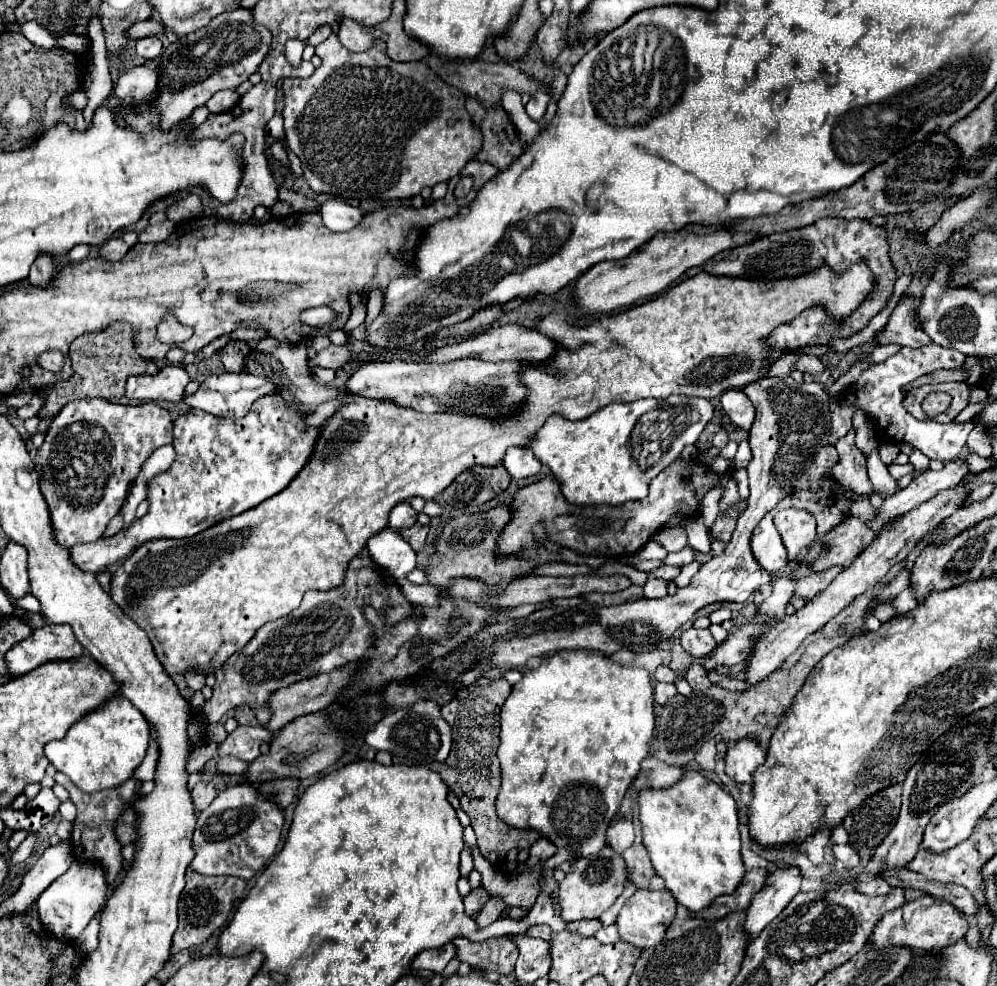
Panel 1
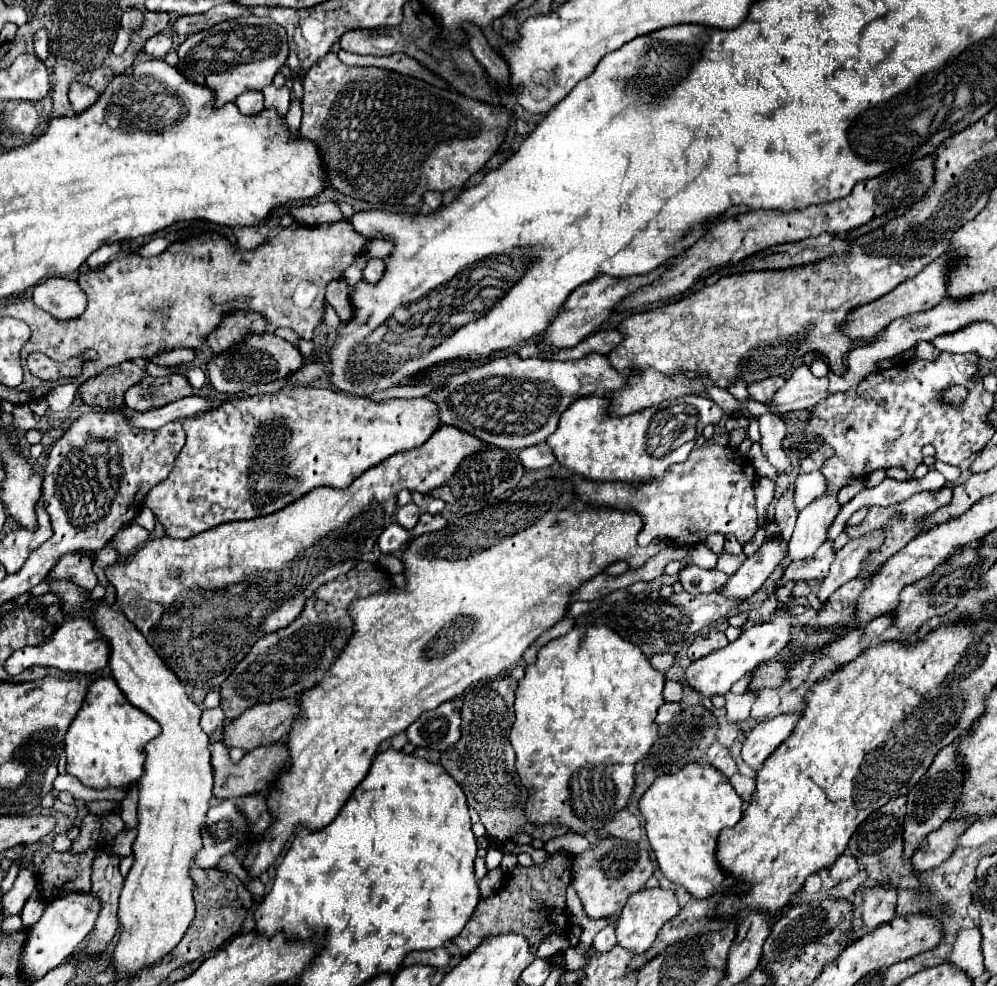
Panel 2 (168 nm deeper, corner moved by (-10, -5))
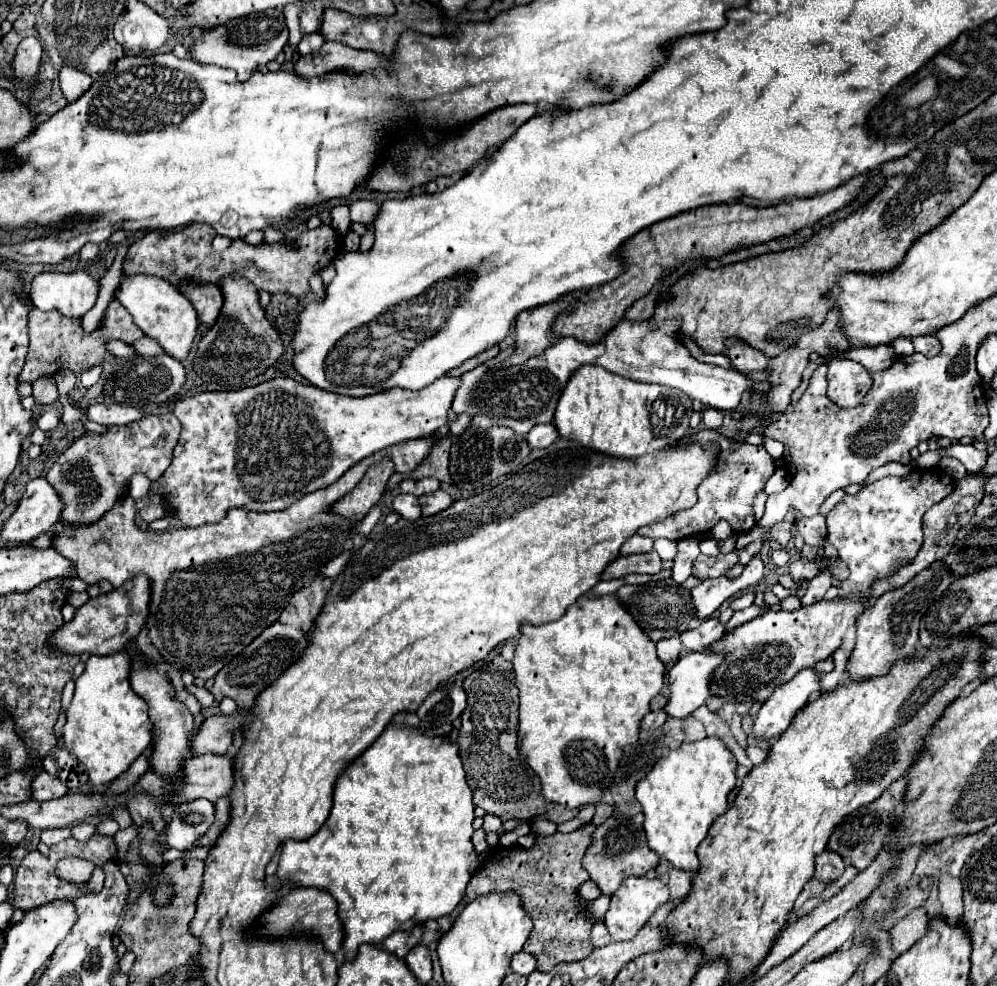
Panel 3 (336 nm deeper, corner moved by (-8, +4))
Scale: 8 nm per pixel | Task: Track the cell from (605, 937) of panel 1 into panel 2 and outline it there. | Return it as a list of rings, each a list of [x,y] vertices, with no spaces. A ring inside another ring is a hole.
[[[607,926],[607,928],[603,928],[603,930],[595,936],[595,940],[593,940],[593,948],[595,948],[595,950],[599,950],[599,952],[611,950],[615,944],[617,944],[615,926]]]

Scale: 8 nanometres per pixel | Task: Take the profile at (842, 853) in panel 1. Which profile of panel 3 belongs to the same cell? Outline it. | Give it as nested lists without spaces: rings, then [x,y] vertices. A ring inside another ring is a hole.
[[[823,851],[821,855],[815,857],[815,873],[813,873],[813,879],[821,881],[821,883],[831,883],[843,871],[845,871],[845,863],[843,863],[841,857],[837,857],[837,853]]]

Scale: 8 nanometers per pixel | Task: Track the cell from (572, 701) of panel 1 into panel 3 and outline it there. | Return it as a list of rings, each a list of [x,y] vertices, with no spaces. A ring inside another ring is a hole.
[[[583,595],[573,605],[567,607],[565,615],[557,621],[543,623],[543,625],[529,625],[529,621],[521,623],[521,637],[515,645],[515,685],[519,689],[519,751],[525,751],[525,759],[529,767],[541,777],[543,785],[543,797],[553,803],[561,803],[565,807],[583,807],[589,803],[601,801],[601,791],[609,787],[609,781],[613,781],[613,773],[617,771],[617,761],[621,759],[621,753],[627,745],[633,745],[639,737],[639,723],[649,711],[649,701],[661,691],[663,679],[665,679],[665,665],[657,657],[655,643],[649,641],[649,635],[639,629],[637,621],[627,613],[627,609],[621,605],[621,601],[615,595]]]

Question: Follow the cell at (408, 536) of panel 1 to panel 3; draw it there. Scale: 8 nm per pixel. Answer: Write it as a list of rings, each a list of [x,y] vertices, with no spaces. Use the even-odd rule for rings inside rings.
[[[437,489],[437,491],[433,491],[433,493],[421,495],[419,501],[421,501],[421,511],[423,511],[423,515],[427,517],[427,515],[435,515],[435,513],[447,509],[447,507],[453,503],[453,497],[451,497],[449,493],[445,493],[445,491]]]

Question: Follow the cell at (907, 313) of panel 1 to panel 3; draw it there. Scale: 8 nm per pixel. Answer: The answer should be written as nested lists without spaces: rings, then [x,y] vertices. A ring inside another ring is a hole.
[[[917,337],[913,339],[913,345],[917,353],[923,353],[927,357],[935,357],[941,353],[941,343],[937,337]]]

